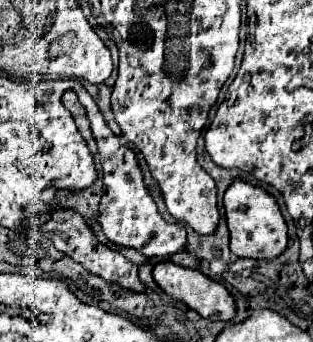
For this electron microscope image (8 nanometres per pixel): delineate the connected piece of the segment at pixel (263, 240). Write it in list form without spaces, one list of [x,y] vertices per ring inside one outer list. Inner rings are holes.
[[[233,179],[223,197],[225,221],[231,235],[229,249],[237,257],[251,259],[275,259],[287,247],[287,225],[279,211],[279,205],[271,193],[255,187],[243,179]]]

